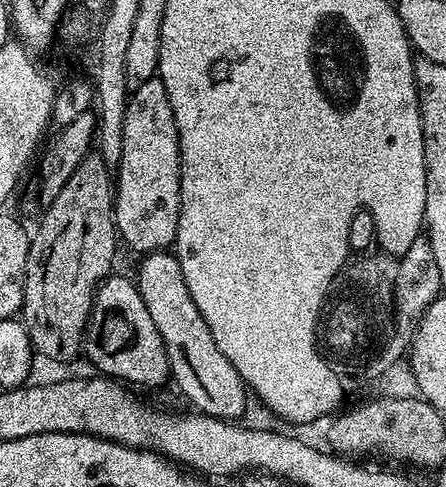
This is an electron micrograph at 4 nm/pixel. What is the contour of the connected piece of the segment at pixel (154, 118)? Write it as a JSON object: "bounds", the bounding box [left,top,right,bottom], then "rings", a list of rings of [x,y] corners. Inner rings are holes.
{"bounds":[113,78,181,255],"rings":[[[161,78],[147,79],[139,88],[128,94],[126,117],[123,119],[122,161],[115,172],[115,196],[113,218],[117,224],[117,236],[137,255],[160,253],[176,242],[181,210],[181,148],[177,142],[177,128],[167,99],[167,87]]]}

